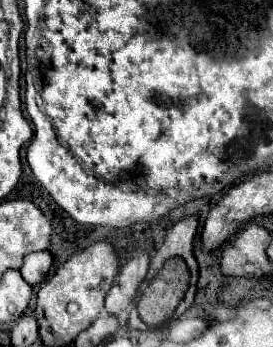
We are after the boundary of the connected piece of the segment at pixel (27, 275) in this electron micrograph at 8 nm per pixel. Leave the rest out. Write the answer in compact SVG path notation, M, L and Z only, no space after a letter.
M37 251L37 253L29 253L25 257L25 265L21 269L21 275L23 279L29 283L29 285L39 285L45 281L49 269L51 269L51 263L53 263L53 257L49 251Z

